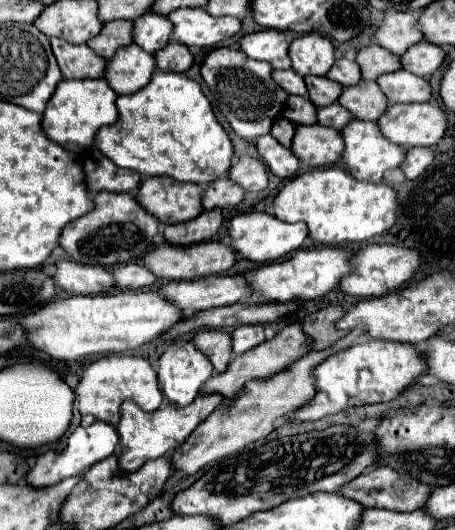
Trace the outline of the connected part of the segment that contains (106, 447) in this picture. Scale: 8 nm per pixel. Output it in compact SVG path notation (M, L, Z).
M96 420L92 426L88 428L82 428L78 426L70 436L68 436L68 444L62 452L56 452L56 450L48 450L44 452L42 456L38 456L38 462L36 466L30 470L30 474L26 476L28 484L36 486L36 488L42 488L42 486L50 486L50 484L56 484L58 480L64 480L68 476L74 476L78 472L84 472L88 470L92 464L108 458L114 454L116 446L118 446L118 432L112 424L108 422L100 422Z

